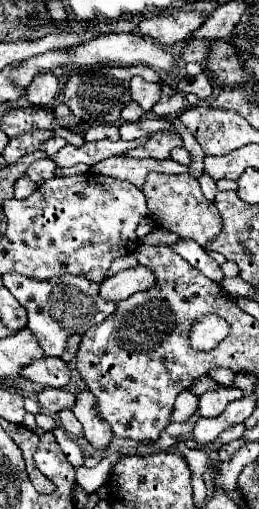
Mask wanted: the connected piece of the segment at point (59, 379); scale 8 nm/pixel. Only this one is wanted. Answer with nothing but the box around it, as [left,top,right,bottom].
[21,357,69,387]

